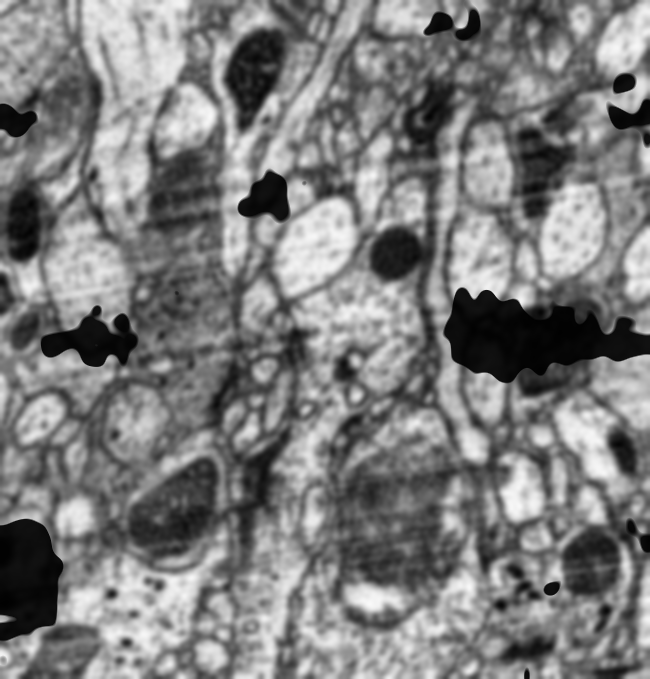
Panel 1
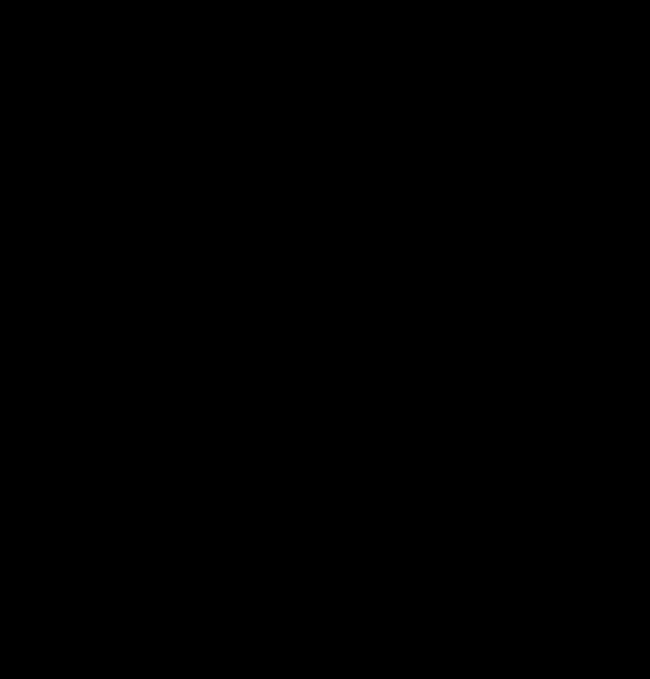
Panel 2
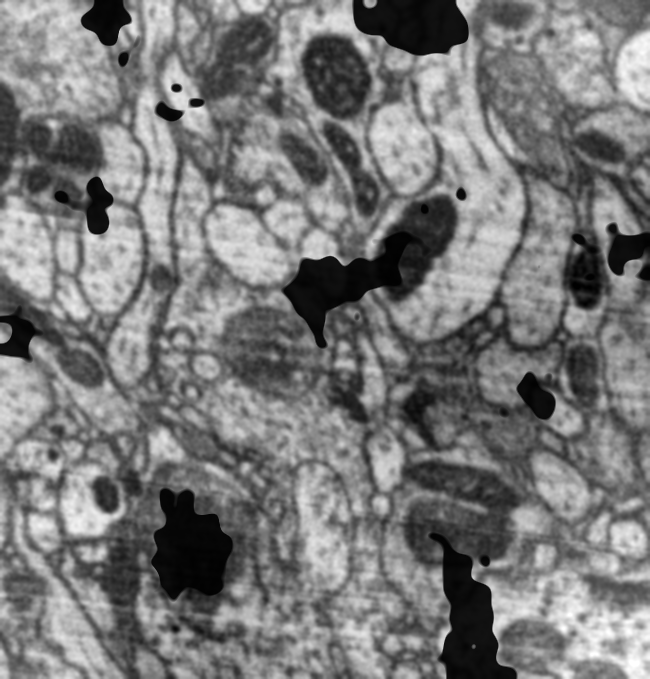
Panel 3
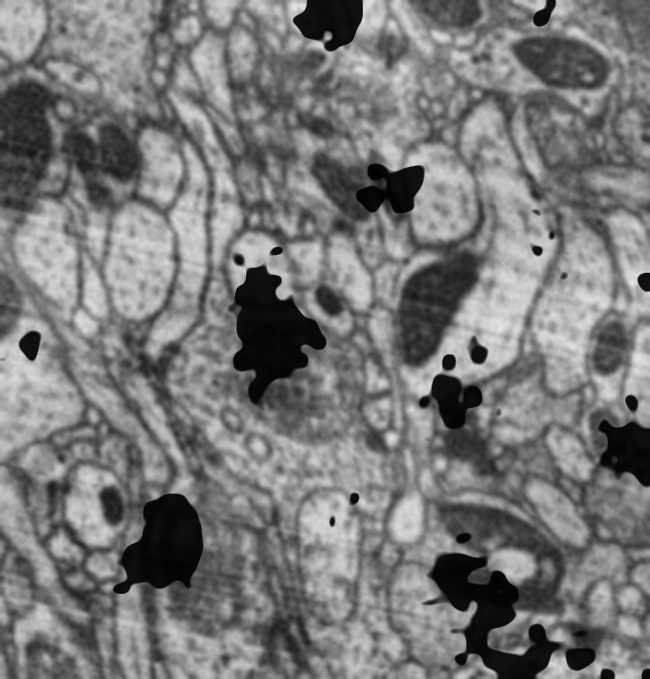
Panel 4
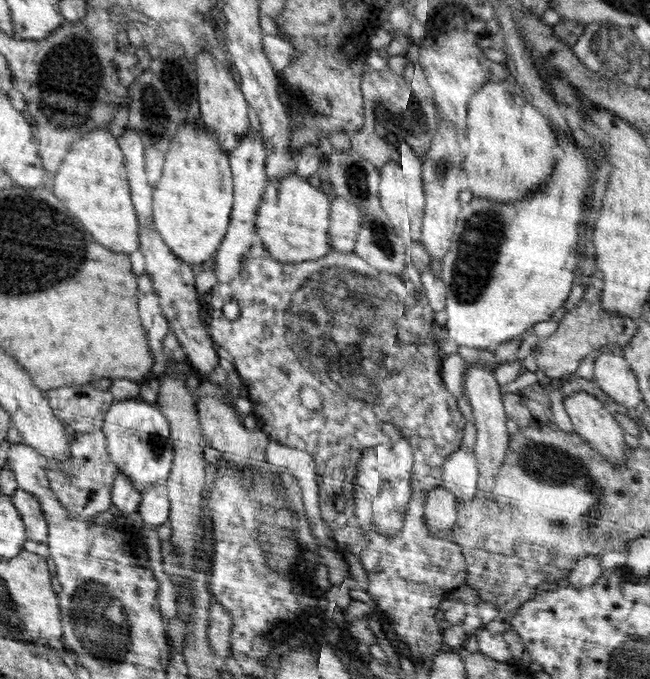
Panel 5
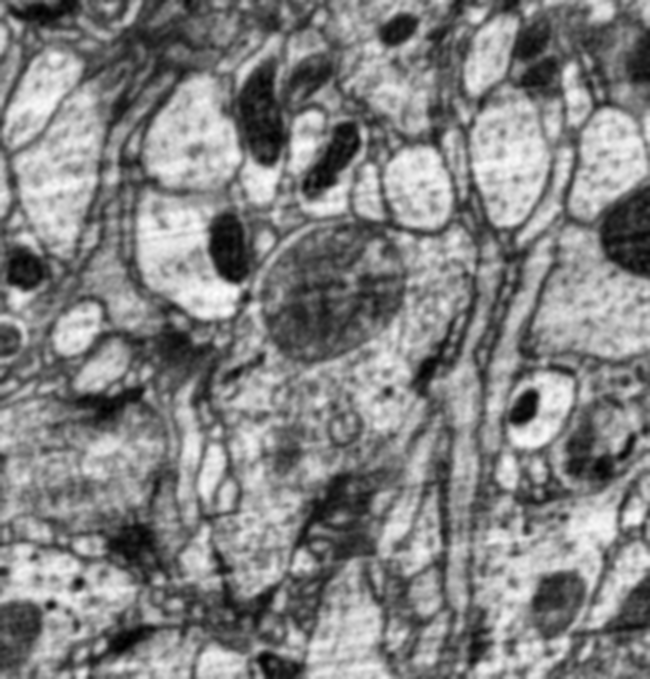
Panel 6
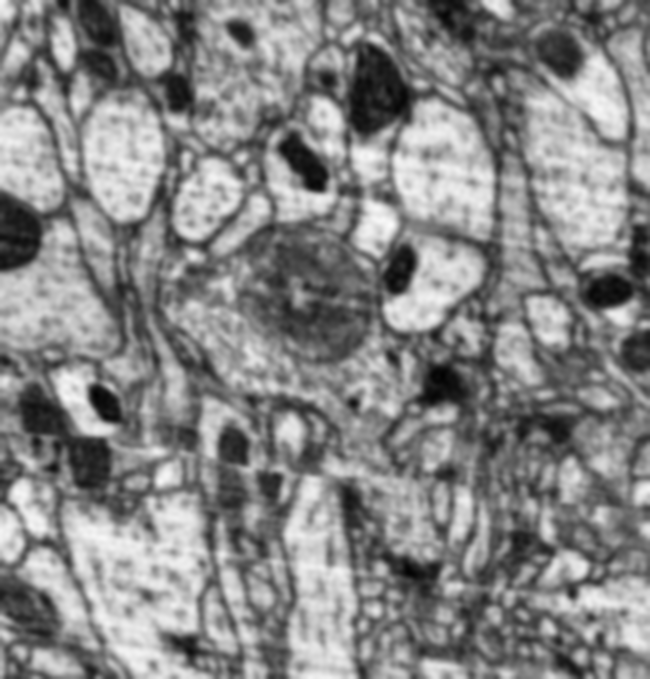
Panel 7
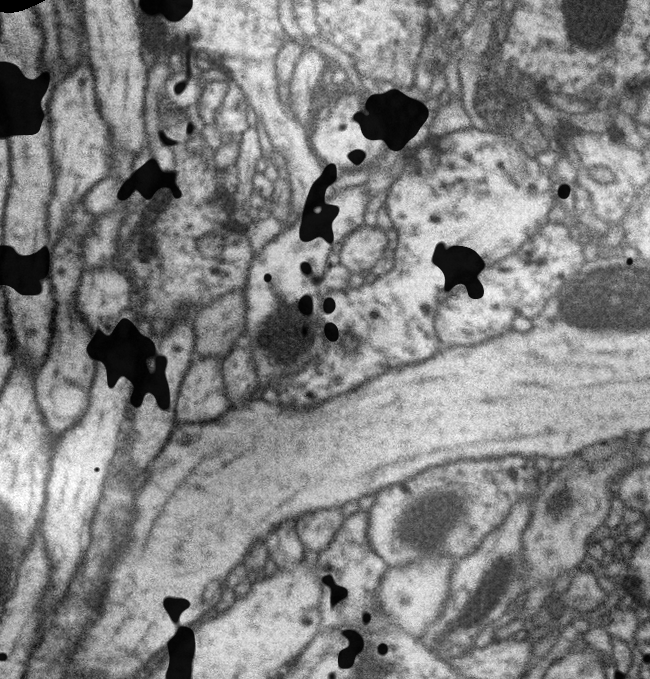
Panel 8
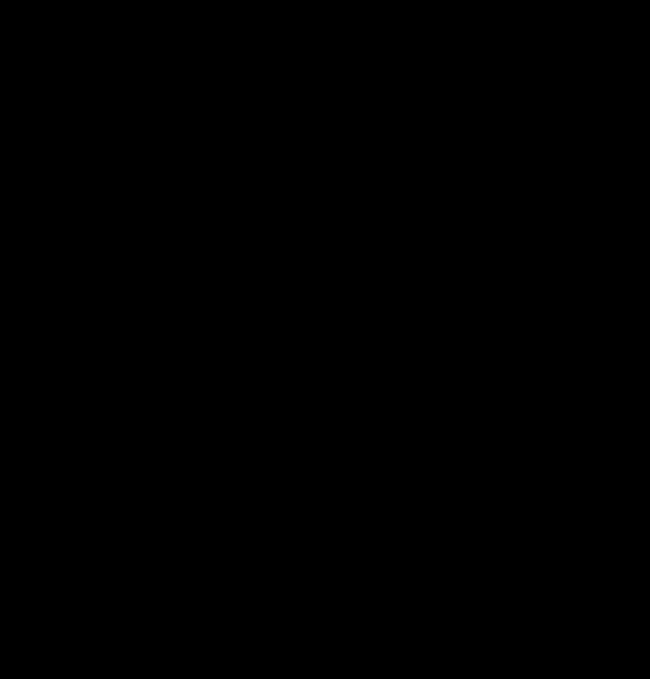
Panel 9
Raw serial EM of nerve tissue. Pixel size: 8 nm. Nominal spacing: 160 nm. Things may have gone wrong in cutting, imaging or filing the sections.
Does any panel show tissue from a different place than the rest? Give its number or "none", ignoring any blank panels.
8

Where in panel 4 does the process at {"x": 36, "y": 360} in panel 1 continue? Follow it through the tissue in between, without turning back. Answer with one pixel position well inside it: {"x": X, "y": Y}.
{"x": 525, "y": 413}

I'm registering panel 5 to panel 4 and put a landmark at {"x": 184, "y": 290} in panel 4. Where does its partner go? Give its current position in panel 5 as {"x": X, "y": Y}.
{"x": 239, "y": 239}

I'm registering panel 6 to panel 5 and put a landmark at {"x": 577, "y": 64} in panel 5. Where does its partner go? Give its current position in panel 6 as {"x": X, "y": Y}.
{"x": 137, "y": 27}

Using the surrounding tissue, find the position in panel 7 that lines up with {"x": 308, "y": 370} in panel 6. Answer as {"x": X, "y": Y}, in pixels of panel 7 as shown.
{"x": 326, "y": 374}

